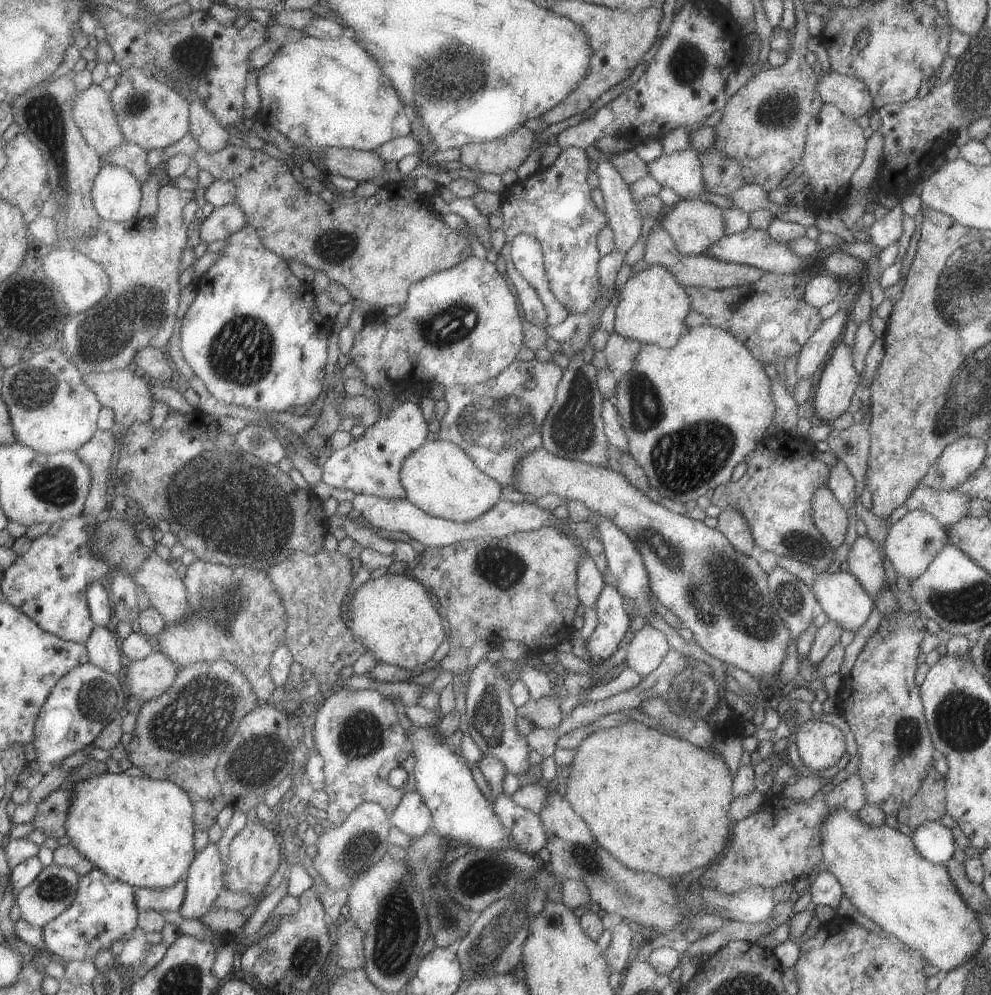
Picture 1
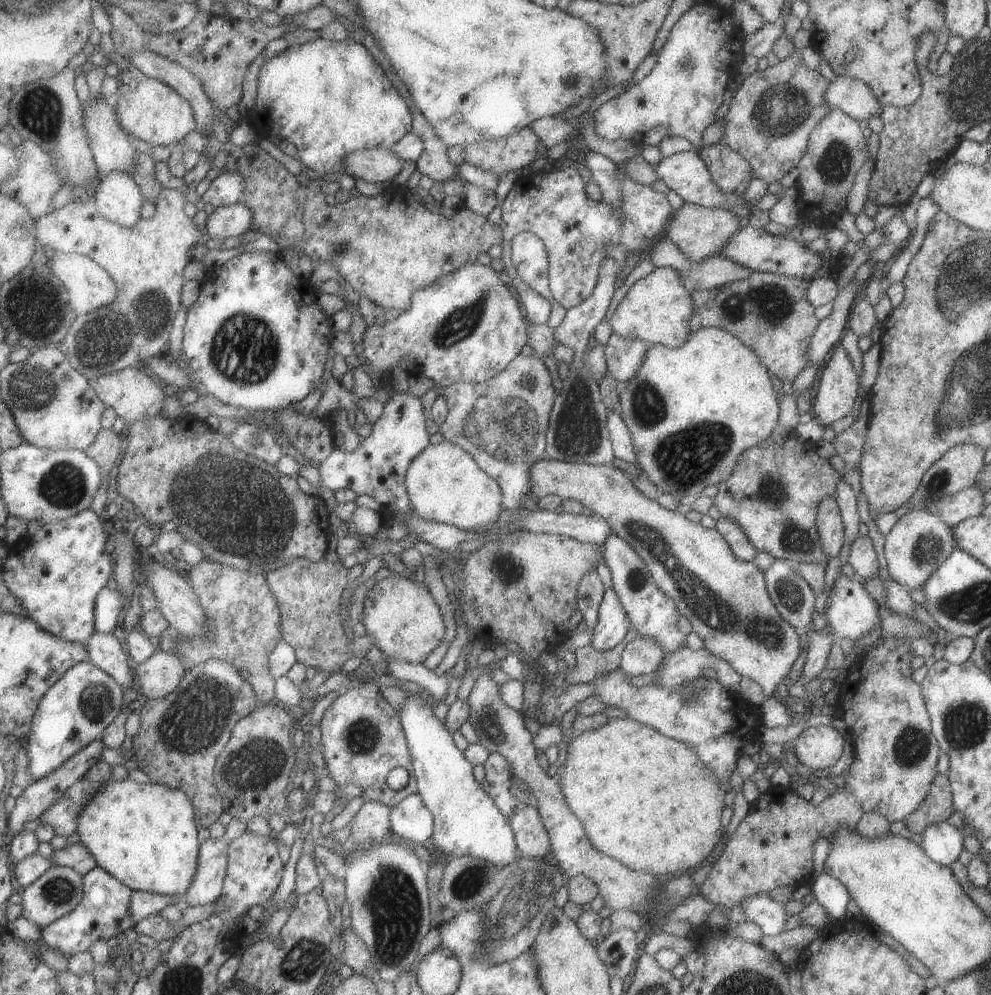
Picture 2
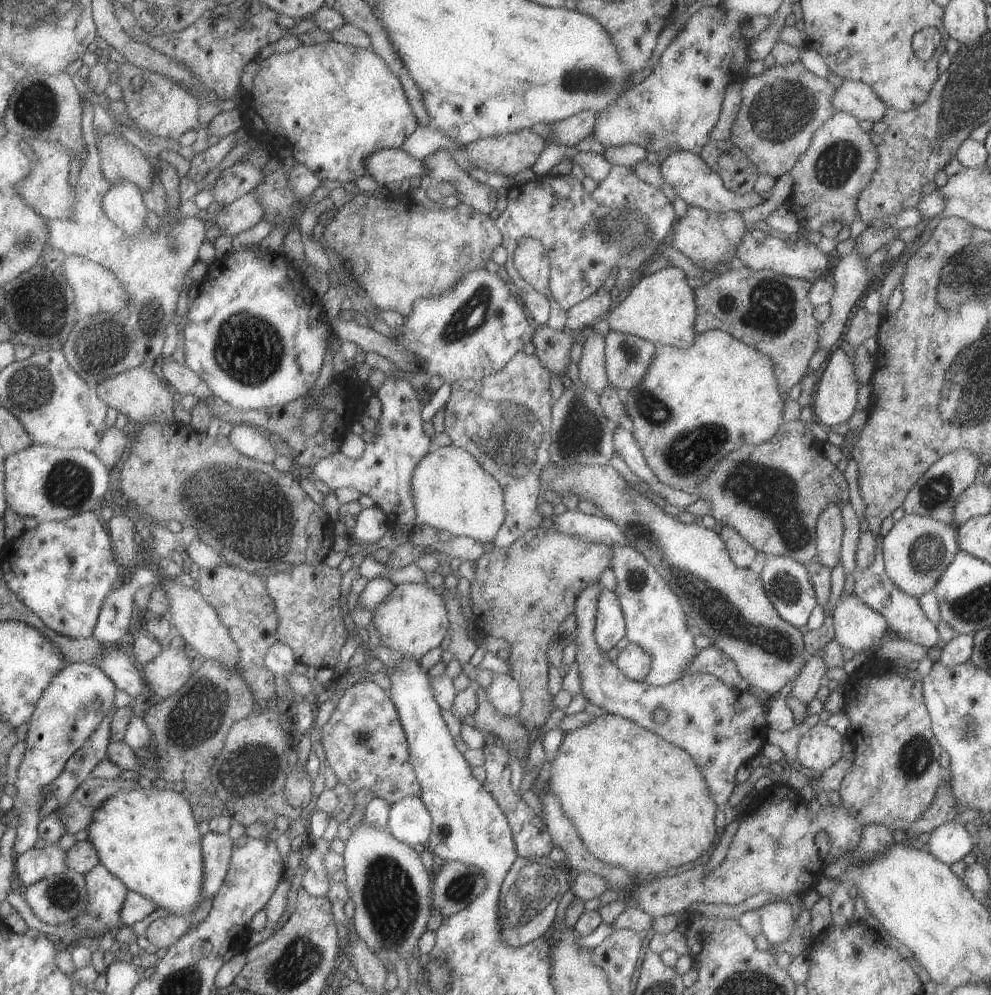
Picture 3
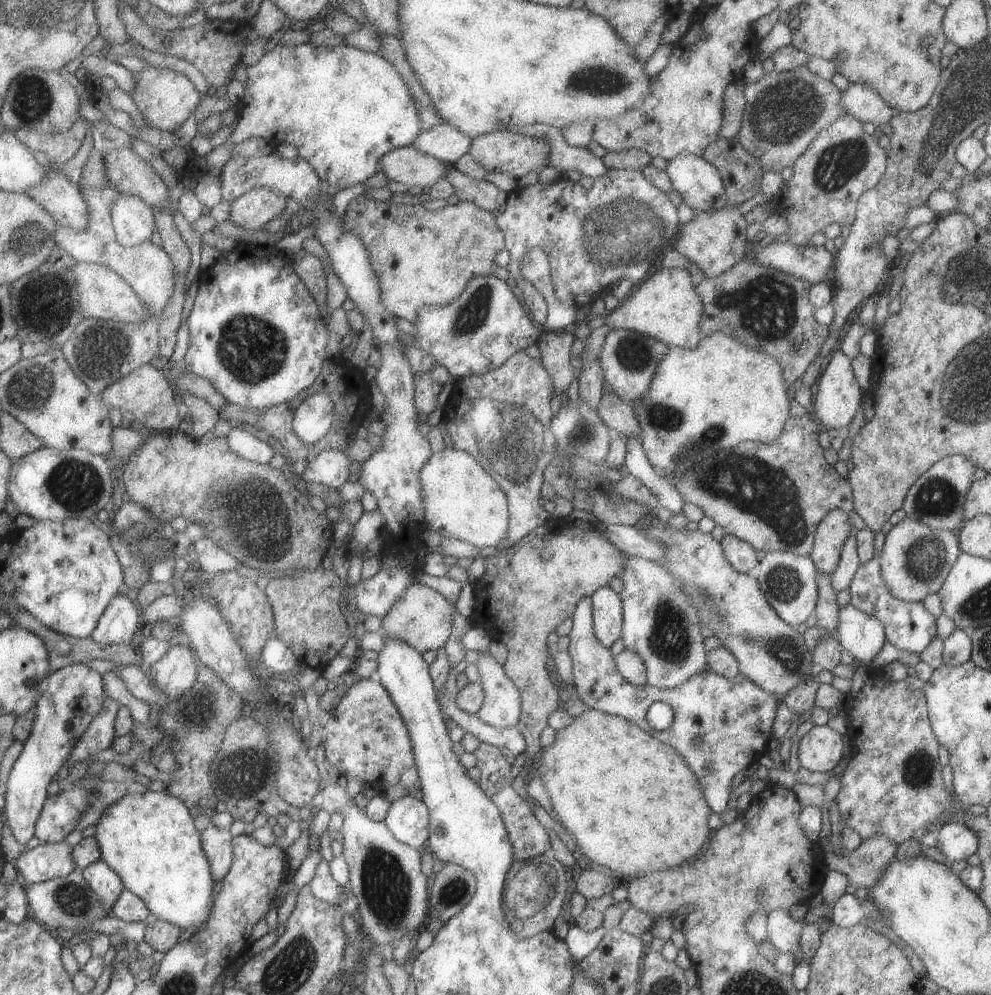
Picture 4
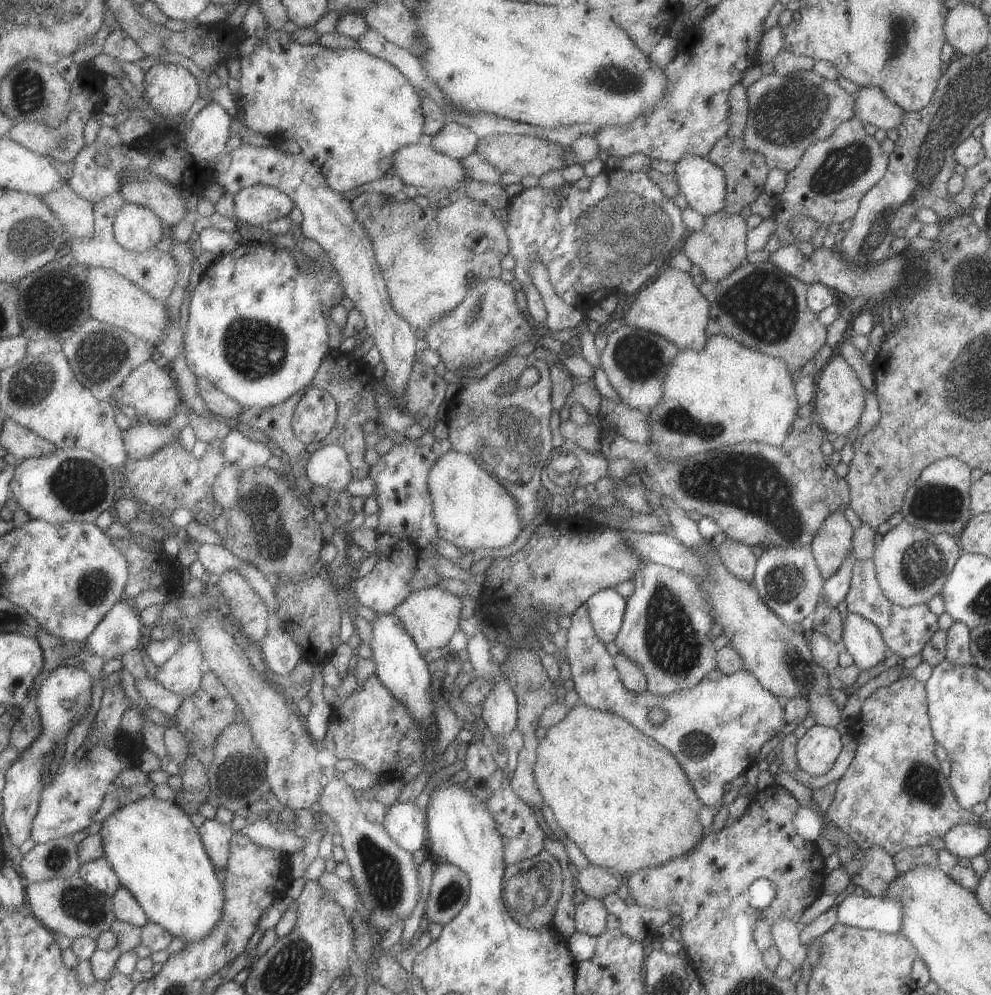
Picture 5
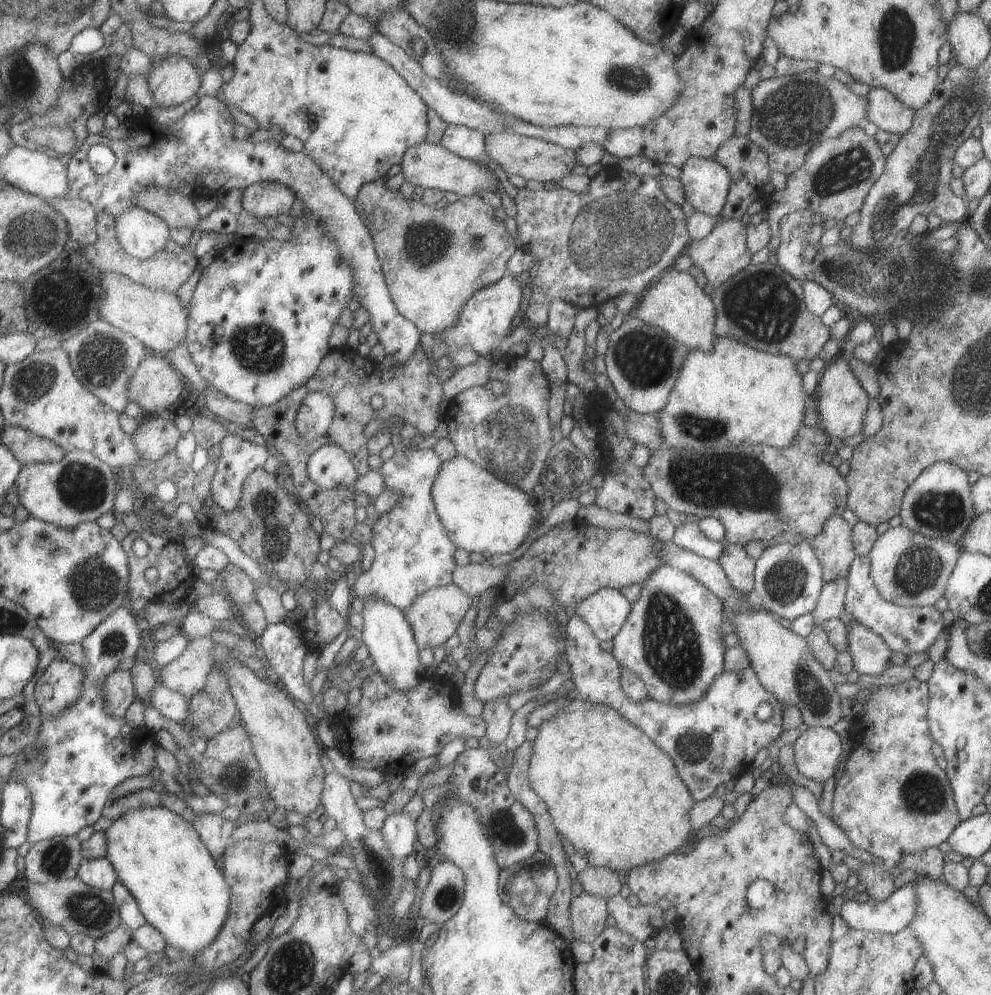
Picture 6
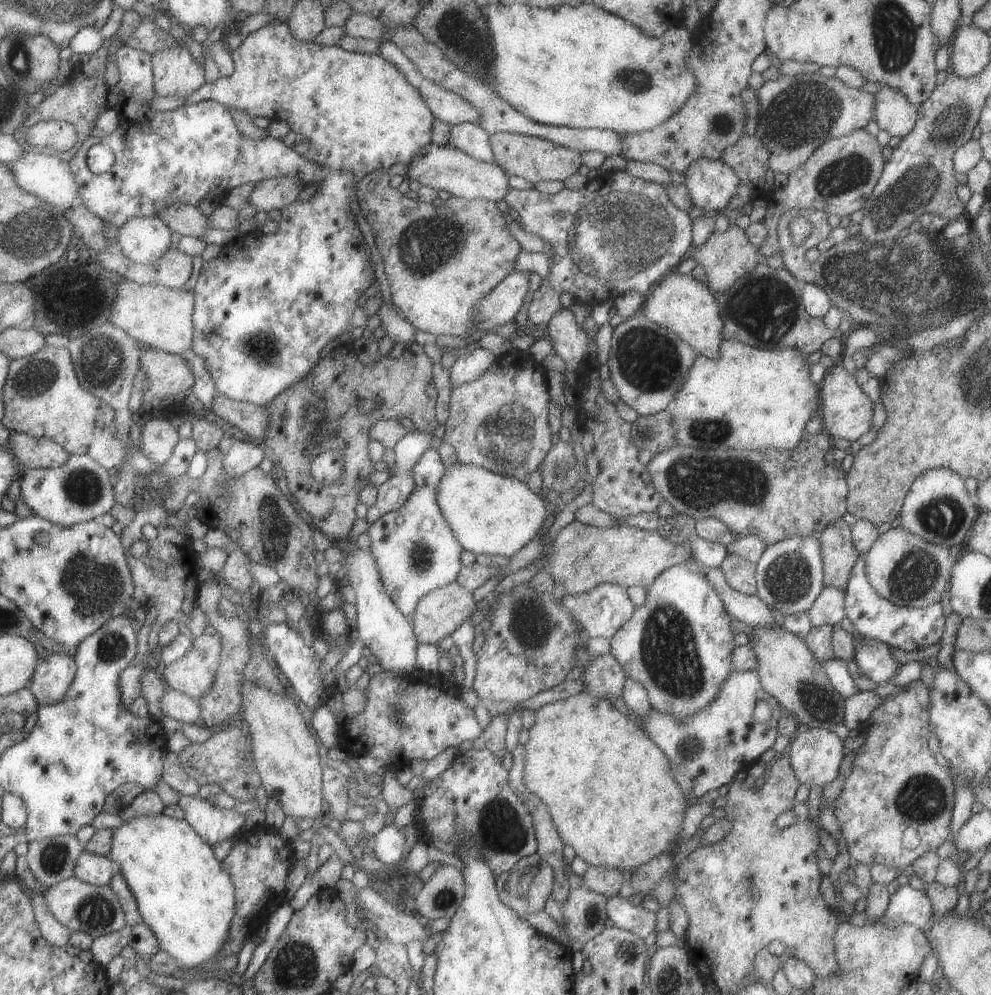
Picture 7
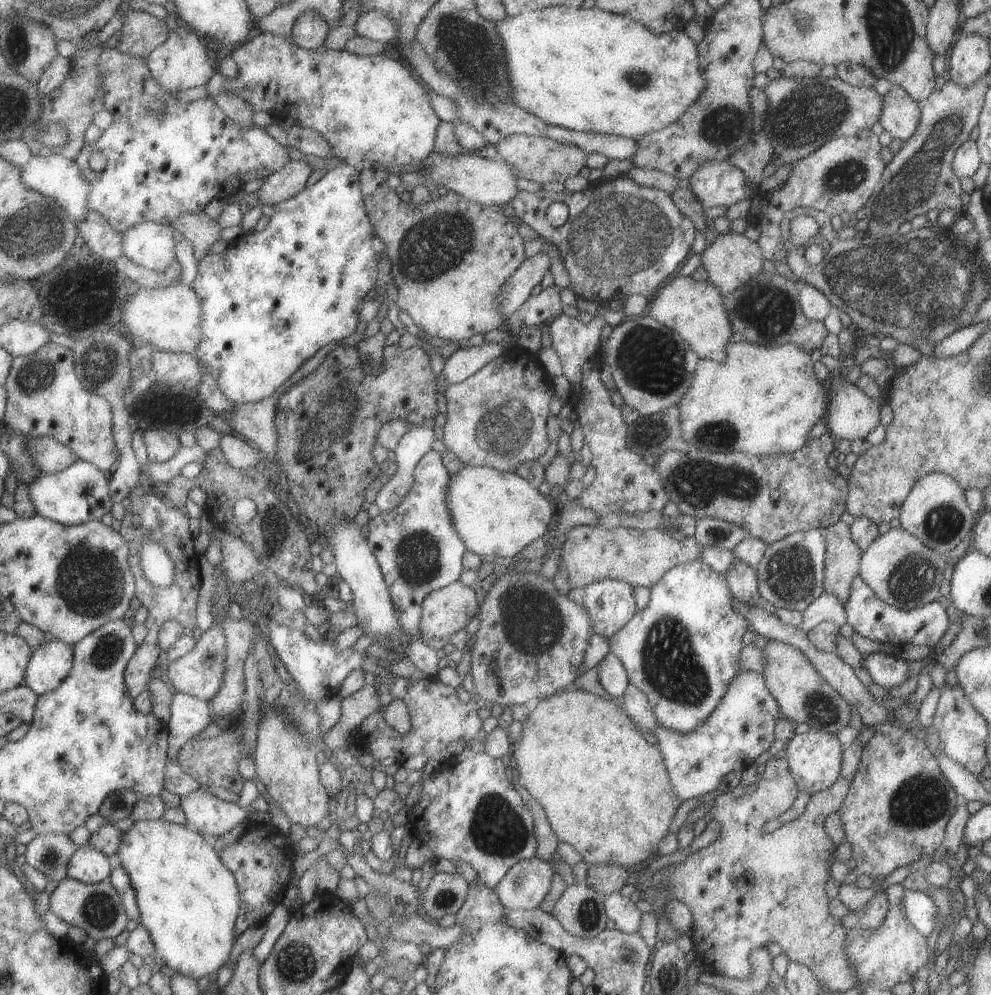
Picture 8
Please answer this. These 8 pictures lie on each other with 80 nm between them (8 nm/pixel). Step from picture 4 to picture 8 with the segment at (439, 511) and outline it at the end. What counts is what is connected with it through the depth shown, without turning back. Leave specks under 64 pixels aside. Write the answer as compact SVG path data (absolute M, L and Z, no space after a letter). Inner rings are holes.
M465 465L450 476L445 502L466 551L490 559L514 557L531 542L546 538L547 524L558 506L517 474Z

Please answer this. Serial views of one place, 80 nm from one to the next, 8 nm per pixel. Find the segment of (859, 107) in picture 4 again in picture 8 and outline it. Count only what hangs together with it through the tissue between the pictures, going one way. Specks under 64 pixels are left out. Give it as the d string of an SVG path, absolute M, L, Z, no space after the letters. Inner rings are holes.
M897 86L891 87L881 100L883 104L878 122L891 138L897 138L904 143L913 135L919 124L920 104L915 102L903 88Z

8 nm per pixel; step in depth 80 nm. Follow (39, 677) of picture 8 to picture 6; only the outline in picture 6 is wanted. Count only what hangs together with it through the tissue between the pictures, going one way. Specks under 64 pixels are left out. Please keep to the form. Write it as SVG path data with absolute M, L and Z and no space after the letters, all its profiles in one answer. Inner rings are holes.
M62 658L55 659L37 681L35 699L41 717L58 717L82 697L86 672Z

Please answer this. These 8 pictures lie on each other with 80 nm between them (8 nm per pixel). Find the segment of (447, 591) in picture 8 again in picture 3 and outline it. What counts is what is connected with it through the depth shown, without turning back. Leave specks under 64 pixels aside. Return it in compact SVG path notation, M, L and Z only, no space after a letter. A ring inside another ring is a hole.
M401 583L372 610L371 624L379 633L379 642L395 654L419 661L431 648L441 644L449 622L441 596L424 583Z

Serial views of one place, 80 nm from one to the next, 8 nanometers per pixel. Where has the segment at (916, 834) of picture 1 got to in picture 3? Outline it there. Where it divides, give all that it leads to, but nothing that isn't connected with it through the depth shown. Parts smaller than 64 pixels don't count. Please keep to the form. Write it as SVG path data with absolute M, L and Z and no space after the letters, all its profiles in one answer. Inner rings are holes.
M954 820L935 827L925 845L929 853L946 865L961 859L972 848L971 838L963 824Z

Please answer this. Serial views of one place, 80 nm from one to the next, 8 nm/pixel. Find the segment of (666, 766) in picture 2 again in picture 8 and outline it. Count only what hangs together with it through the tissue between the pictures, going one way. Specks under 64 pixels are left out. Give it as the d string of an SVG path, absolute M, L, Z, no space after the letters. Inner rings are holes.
M569 689L561 694L553 694L549 697L539 699L537 706L533 708L527 718L519 724L518 730L512 734L511 760L512 766L517 770L518 782L525 788L525 791L537 800L541 806L547 822L558 842L566 843L573 847L581 857L582 861L588 865L593 864L615 864L623 868L635 866L643 861L650 861L657 854L657 843L665 836L675 816L675 812L680 806L681 801L675 796L663 764L662 756L657 746L649 744L643 734L631 722L627 714L614 700L606 700L595 694L585 692L585 690Z

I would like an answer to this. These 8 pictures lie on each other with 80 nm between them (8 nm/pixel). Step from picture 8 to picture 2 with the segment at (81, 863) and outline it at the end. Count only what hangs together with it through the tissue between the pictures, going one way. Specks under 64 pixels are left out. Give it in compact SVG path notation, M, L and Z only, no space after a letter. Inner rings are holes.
M95 867L84 876L84 899L75 911L62 916L57 922L49 924L42 930L43 942L66 959L76 954L88 951L97 940L107 941L113 936L121 939L123 932L134 929L137 924L133 920L130 909L133 889L109 874L104 868Z

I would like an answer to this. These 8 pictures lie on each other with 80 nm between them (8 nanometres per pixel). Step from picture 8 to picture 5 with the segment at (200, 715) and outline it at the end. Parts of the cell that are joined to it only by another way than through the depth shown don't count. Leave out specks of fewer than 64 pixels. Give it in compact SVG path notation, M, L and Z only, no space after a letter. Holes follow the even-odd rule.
M154 675L142 679L135 678L135 687L146 704L167 716L174 716L183 704L184 696L167 690Z

